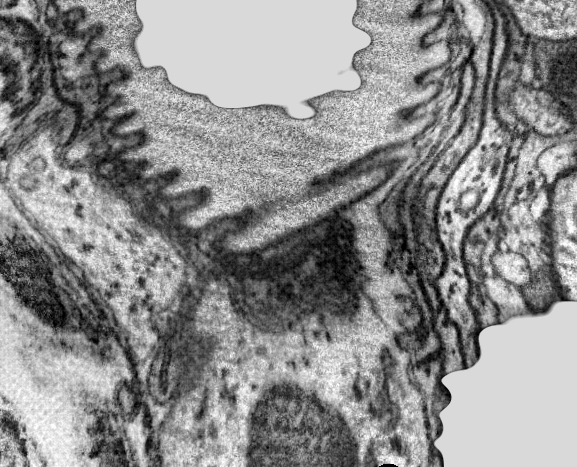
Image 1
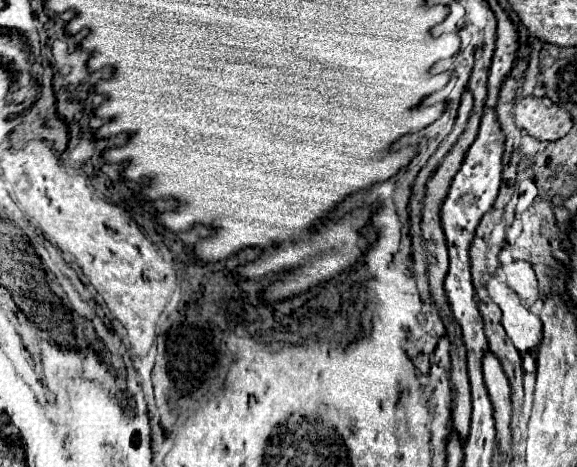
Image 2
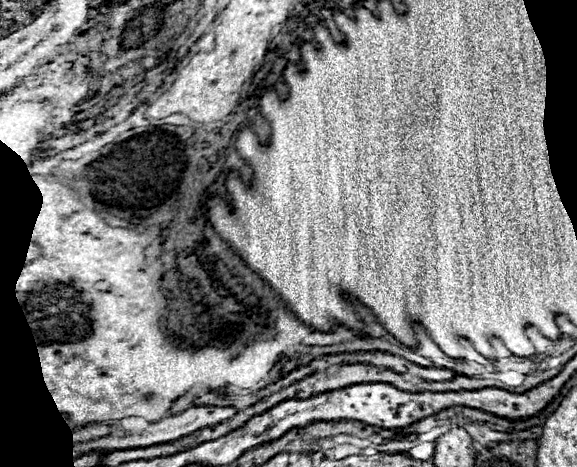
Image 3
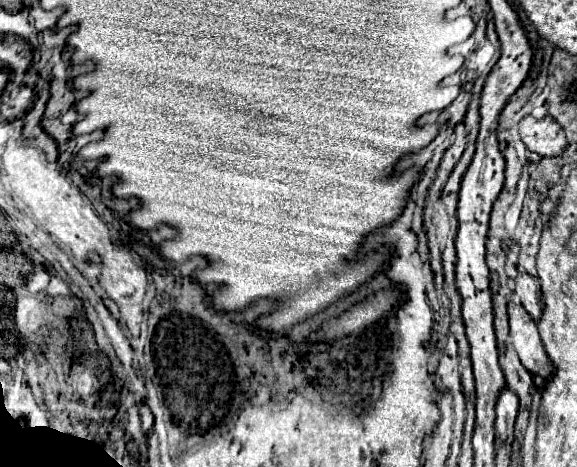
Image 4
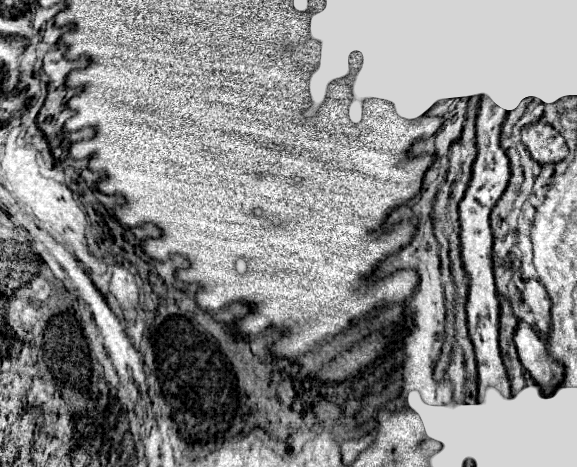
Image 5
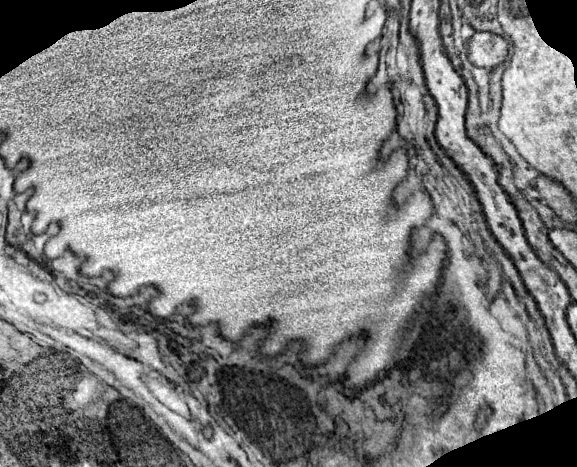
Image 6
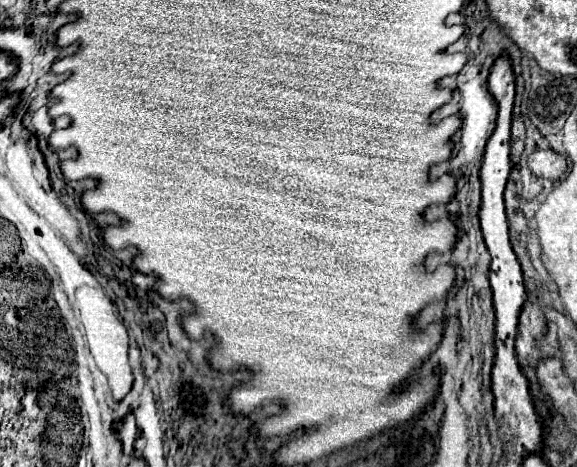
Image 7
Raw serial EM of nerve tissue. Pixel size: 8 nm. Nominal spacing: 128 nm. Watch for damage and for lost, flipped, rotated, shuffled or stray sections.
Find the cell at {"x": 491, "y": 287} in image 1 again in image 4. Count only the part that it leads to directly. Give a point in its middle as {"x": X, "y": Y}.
{"x": 524, "y": 334}

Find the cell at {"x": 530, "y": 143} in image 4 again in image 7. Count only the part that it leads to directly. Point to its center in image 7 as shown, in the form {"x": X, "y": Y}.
{"x": 547, "y": 164}

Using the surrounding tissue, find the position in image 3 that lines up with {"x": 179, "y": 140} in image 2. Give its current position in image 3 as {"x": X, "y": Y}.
{"x": 352, "y": 104}

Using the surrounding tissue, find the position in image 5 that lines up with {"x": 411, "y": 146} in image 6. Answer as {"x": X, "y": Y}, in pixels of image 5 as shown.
{"x": 437, "y": 206}

